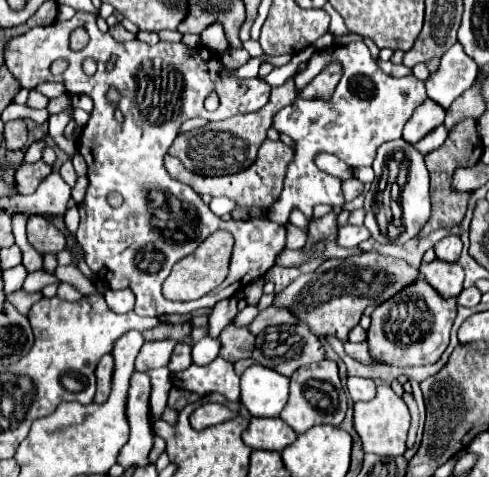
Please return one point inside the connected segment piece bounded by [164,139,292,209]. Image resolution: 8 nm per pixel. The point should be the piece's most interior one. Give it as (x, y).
(260, 184)

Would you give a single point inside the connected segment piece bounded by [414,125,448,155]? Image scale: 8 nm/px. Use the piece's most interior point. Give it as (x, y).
(436, 137)

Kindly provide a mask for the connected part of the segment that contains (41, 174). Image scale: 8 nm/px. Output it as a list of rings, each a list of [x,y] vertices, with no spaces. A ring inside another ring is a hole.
[[[36,161],[36,163],[24,163],[14,177],[16,187],[20,189],[22,195],[34,193],[38,189],[38,185],[42,183],[44,177],[48,177],[52,173],[52,167],[44,161]]]

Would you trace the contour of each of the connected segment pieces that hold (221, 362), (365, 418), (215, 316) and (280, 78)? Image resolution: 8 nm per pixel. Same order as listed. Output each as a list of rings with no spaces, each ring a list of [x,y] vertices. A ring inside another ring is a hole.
[[[216,357],[212,363],[204,367],[192,365],[186,371],[172,373],[172,383],[178,389],[186,389],[198,395],[222,393],[230,401],[238,401],[240,397],[238,375],[234,373],[232,363],[222,357]]]
[[[378,385],[376,397],[372,401],[354,403],[354,429],[360,435],[364,453],[374,453],[380,457],[404,455],[408,427],[410,427],[410,411],[402,401],[402,397],[398,397],[388,385]]]
[[[226,299],[226,301],[220,301],[212,313],[210,313],[210,329],[208,329],[208,335],[210,337],[218,337],[220,331],[224,329],[224,325],[228,325],[228,321],[232,321],[236,317],[238,309],[236,309],[236,299]]]
[[[308,47],[308,49],[300,51],[300,55],[292,55],[292,59],[290,59],[286,65],[276,67],[270,75],[260,77],[260,79],[262,79],[262,81],[268,81],[268,85],[270,85],[270,87],[282,85],[282,83],[286,83],[290,77],[294,77],[294,73],[300,69],[300,65],[302,65],[302,63],[306,63],[306,61],[308,61],[308,57],[310,57],[312,53],[314,53],[314,47]]]

